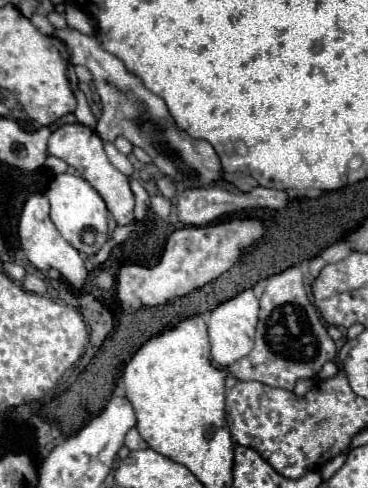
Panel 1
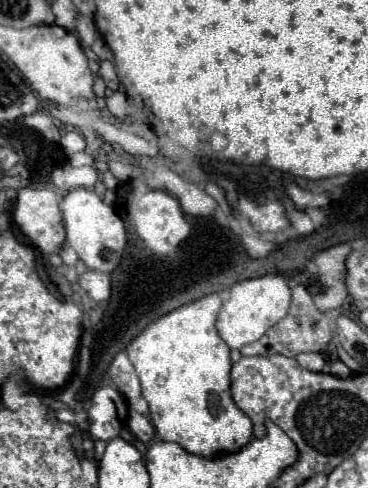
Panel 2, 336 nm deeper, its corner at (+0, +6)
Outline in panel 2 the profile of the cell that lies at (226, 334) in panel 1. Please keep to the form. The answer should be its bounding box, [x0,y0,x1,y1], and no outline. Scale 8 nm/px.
[217,275,291,349]

